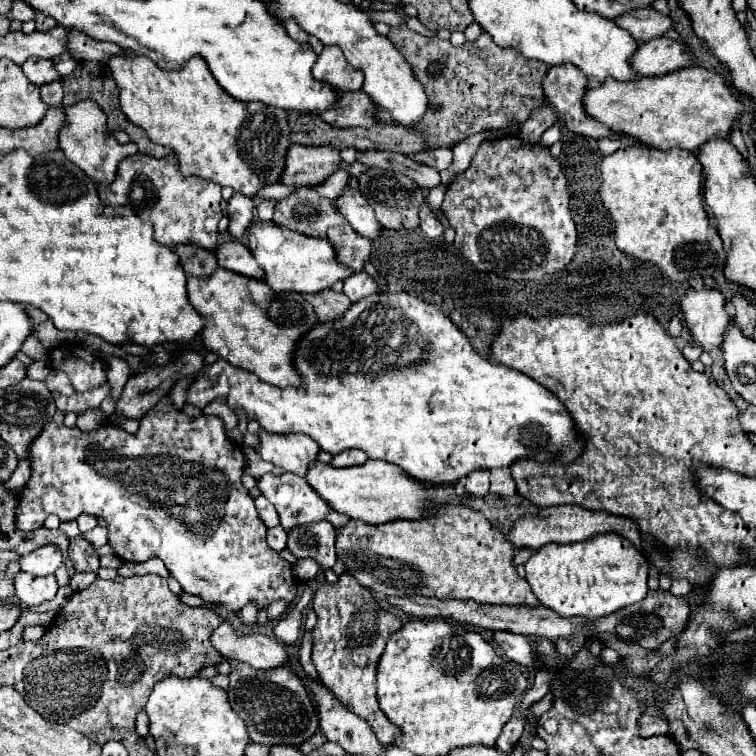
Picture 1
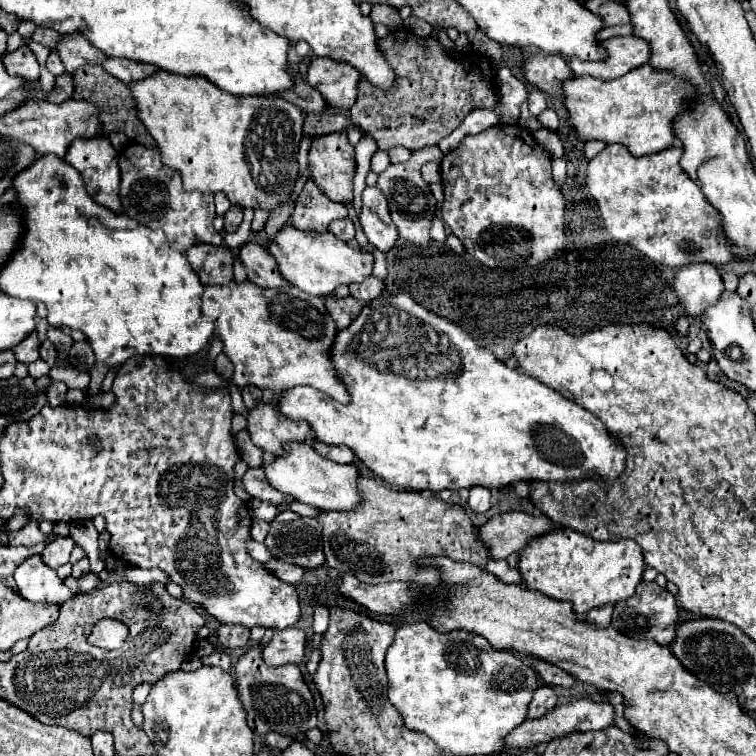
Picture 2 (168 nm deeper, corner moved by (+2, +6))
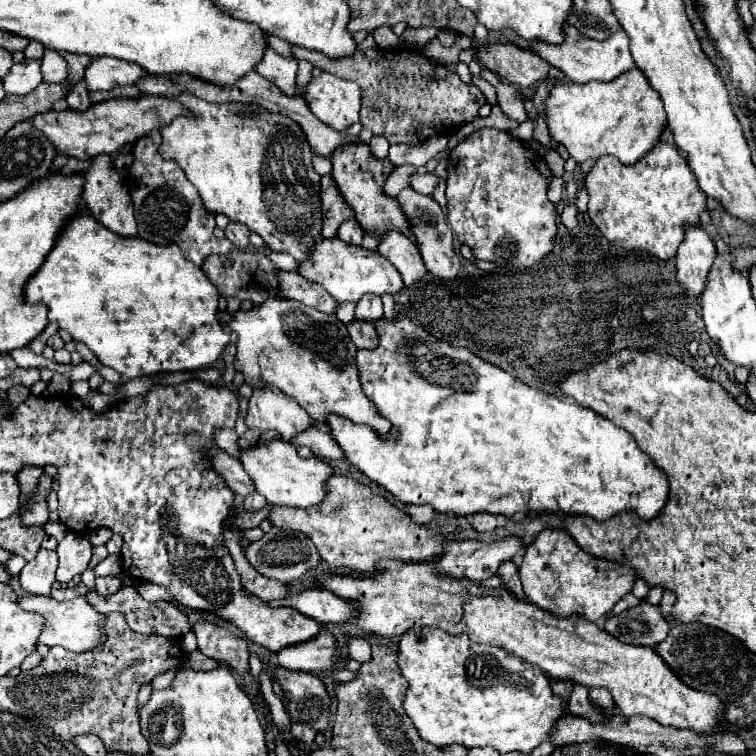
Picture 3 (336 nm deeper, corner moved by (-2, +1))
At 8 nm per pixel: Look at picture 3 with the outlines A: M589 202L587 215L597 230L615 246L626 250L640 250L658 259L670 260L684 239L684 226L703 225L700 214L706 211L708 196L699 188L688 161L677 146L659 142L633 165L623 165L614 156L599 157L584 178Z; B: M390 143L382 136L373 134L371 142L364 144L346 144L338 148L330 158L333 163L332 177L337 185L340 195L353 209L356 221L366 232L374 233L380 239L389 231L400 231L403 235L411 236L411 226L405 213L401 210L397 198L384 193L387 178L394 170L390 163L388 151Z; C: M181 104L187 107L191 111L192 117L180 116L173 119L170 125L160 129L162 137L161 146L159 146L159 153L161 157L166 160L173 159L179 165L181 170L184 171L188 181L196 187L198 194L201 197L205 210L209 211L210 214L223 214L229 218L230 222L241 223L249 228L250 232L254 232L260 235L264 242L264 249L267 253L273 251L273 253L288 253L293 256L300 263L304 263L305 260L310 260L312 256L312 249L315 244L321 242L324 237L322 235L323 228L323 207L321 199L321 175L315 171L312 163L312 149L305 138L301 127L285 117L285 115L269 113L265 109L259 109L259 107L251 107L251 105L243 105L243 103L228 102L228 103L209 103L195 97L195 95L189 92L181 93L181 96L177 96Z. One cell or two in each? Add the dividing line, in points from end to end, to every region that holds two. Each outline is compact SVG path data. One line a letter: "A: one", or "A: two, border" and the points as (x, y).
A: one
B: two, border (369, 144), (368, 146), (375, 156), (378, 158), (387, 157)
C: one

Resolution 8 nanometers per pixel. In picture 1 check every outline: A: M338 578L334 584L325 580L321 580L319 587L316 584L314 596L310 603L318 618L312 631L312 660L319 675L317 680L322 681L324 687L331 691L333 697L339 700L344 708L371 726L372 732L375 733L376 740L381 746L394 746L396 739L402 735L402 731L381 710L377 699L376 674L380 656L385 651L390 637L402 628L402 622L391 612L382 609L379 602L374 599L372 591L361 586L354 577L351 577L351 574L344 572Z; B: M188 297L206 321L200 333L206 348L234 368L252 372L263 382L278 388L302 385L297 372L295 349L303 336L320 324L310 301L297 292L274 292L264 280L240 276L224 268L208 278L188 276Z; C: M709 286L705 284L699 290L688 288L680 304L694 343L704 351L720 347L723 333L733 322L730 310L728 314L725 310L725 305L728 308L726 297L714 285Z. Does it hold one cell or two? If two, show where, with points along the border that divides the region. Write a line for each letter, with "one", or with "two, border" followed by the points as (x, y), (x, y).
A: one
B: one
C: one

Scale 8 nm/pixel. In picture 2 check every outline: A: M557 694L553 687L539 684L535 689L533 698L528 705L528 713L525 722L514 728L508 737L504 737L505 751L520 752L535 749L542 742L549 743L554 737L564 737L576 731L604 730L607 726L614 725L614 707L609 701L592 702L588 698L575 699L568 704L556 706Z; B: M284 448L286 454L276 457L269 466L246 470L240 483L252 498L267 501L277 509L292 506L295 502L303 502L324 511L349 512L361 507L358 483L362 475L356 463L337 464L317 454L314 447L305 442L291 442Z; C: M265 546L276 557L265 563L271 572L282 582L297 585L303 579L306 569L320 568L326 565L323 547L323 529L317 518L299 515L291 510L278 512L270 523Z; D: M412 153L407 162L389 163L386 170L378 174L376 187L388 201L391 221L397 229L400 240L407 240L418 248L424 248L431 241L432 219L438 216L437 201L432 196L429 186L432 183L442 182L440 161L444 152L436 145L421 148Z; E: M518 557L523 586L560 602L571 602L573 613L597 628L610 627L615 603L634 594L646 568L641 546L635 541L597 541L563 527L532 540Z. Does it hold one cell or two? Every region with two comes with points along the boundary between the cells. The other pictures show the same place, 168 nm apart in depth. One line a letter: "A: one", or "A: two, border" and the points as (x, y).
A: two, border (556, 706), (540, 717), (526, 719)
B: two, border (264, 467), (263, 471), (267, 481), (274, 488), (293, 496), (298, 501)
C: two, border (276, 559), (300, 565), (305, 569)
D: two, border (439, 163), (428, 161), (420, 169), (421, 176), (429, 184)
E: two, border (613, 605), (608, 603), (591, 608), (583, 617)

